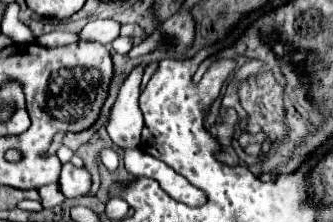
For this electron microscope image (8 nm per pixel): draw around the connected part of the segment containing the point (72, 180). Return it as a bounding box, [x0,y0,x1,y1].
[60,163,90,199]

